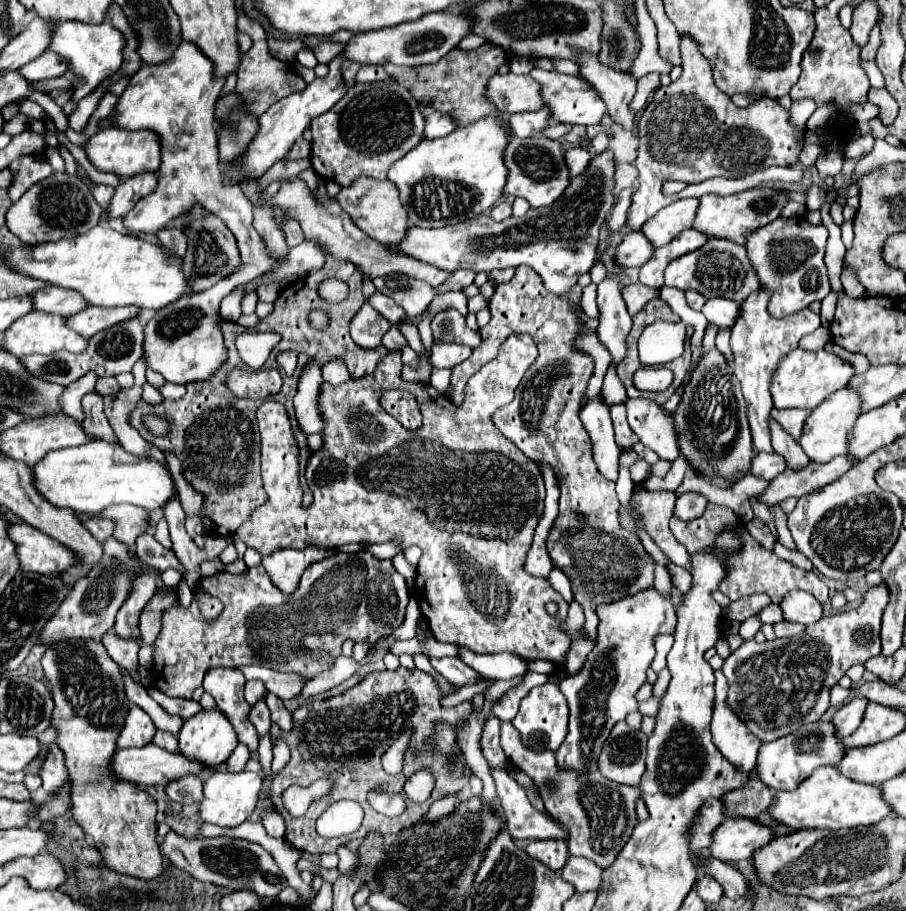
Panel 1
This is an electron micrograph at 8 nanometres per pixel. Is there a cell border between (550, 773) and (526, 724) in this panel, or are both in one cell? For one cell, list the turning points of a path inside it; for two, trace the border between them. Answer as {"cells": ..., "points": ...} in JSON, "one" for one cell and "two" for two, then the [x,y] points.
{"cells":"two","points":[[512,721],[513,726],[520,732],[525,746],[532,748],[532,751],[546,751],[546,749],[554,751]]}

